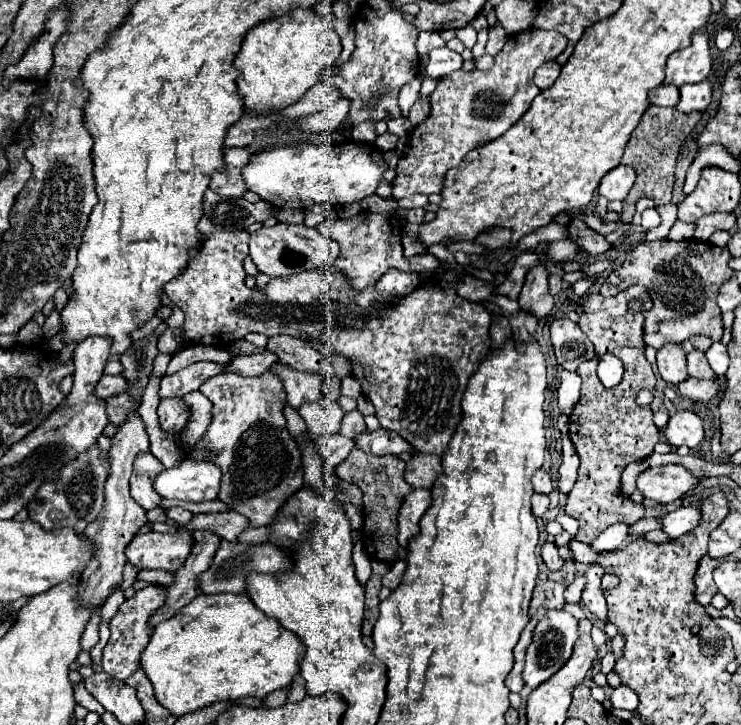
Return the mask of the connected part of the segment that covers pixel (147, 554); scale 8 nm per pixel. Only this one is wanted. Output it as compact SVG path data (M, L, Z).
M179 530L179 534L161 534L161 532L147 532L137 534L125 548L125 556L131 564L147 570L167 570L177 572L185 556L191 552L191 532Z

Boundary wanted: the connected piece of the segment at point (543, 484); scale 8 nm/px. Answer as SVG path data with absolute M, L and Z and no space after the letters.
M537 470L531 478L531 484L535 488L535 492L539 494L549 494L553 490L553 482L551 482L551 476L545 472L545 470Z

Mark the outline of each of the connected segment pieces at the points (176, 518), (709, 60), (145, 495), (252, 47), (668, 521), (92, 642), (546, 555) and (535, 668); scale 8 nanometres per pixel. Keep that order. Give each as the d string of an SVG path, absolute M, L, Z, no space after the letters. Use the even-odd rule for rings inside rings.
M173 506L173 508L169 508L167 510L167 516L175 522L175 524L187 524L187 520L191 520L191 512L189 510L185 510L185 508L181 508L181 506Z
M695 32L689 48L677 50L667 58L665 82L675 86L697 84L707 78L711 66L713 66L713 56L709 50L709 38L705 34Z
M143 452L133 462L133 476L131 476L131 496L137 500L137 504L145 510L151 510L159 506L161 496L153 490L155 476L163 472L165 466L151 456L151 452Z
M295 8L295 12L291 12L289 16L281 16L279 20L269 20L269 22L255 26L253 32L245 36L241 52L235 58L235 66L241 70L237 88L239 88L239 96L243 98L245 110L275 112L275 110L295 104L319 80L321 72L331 68L337 62L339 54L341 54L341 42L339 42L337 32L315 10Z
M681 506L675 512L665 514L663 518L659 518L663 522L663 532L669 534L671 538L679 538L683 534L693 532L693 528L699 524L701 510L699 508L691 508L691 506Z
M95 608L92 612L90 621L88 622L85 632L82 634L80 644L81 649L90 651L99 641L99 622L101 608Z
M545 542L541 546L541 558L543 558L543 562L545 562L545 566L549 570L559 570L565 564L563 558L559 556L559 552L557 552L557 546L553 542Z
M547 610L545 616L541 616L537 620L537 626L533 628L531 644L525 650L525 666L523 666L523 674L521 674L523 682L529 688L537 688L545 680L549 680L571 656L575 640L577 640L577 620L571 614L567 614L565 610ZM533 672L535 672L535 678L533 678Z

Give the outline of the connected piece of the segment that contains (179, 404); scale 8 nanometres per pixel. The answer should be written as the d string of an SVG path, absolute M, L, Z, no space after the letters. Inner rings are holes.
M161 398L157 414L165 432L181 432L189 422L189 406L183 398Z

